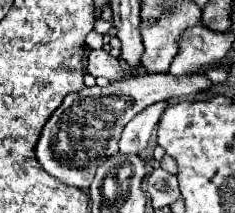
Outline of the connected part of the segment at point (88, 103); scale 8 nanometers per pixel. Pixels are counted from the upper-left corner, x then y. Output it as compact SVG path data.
M139 75L123 81L115 81L107 87L83 87L77 93L69 93L63 103L53 111L47 125L43 127L37 141L37 161L45 173L59 179L65 185L79 187L83 191L93 183L97 167L119 151L119 137L123 127L147 105L167 101L173 97L195 95L207 89L211 81L205 75L171 77L161 75Z

